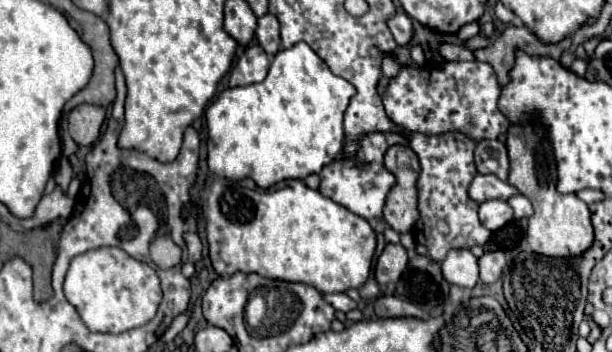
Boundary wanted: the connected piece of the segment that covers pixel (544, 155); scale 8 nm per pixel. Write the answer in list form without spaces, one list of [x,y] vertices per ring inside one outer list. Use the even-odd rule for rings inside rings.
[[[511,124],[507,132],[507,150],[511,160],[509,184],[515,186],[533,204],[533,216],[529,218],[527,242],[533,252],[551,258],[573,258],[587,252],[593,244],[593,226],[589,208],[575,194],[559,194],[555,190],[557,172],[555,160],[549,150],[547,132],[541,124]]]

